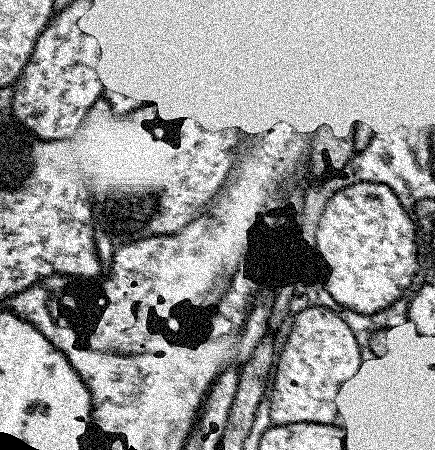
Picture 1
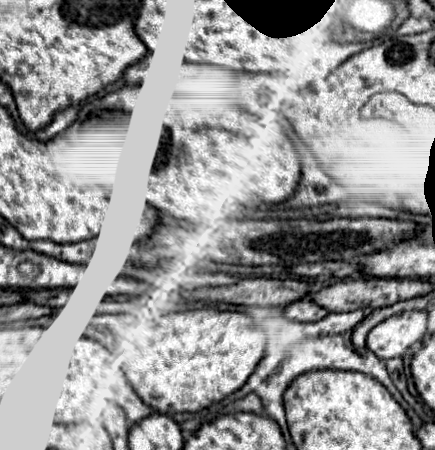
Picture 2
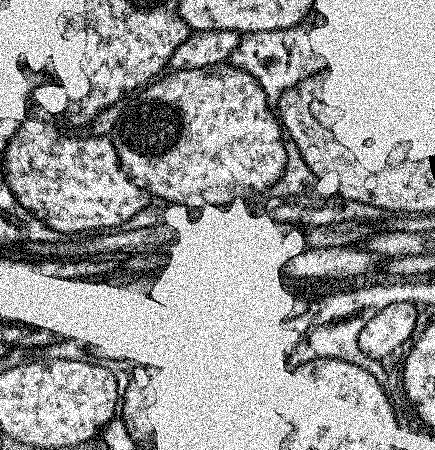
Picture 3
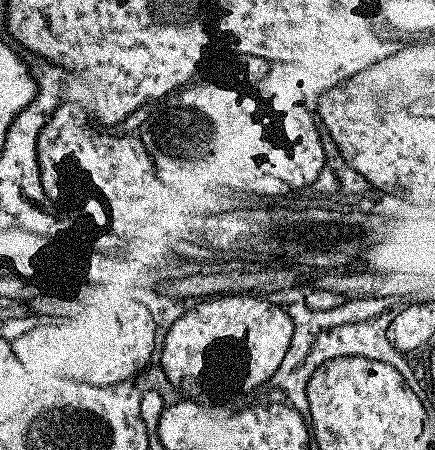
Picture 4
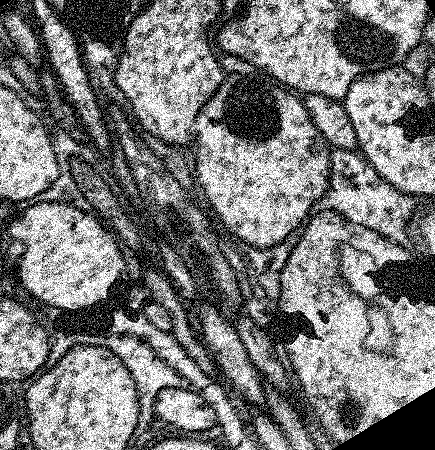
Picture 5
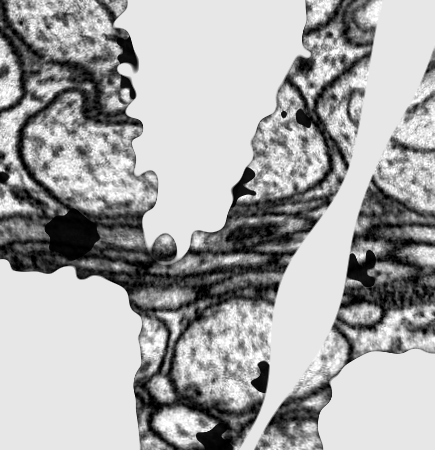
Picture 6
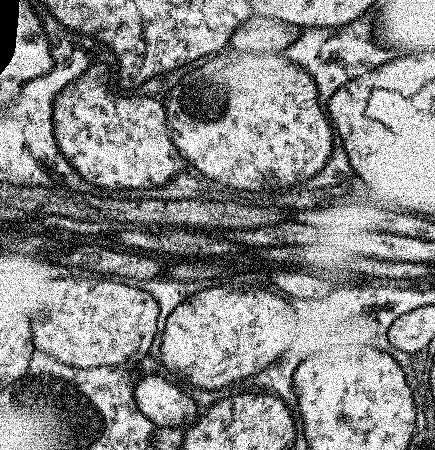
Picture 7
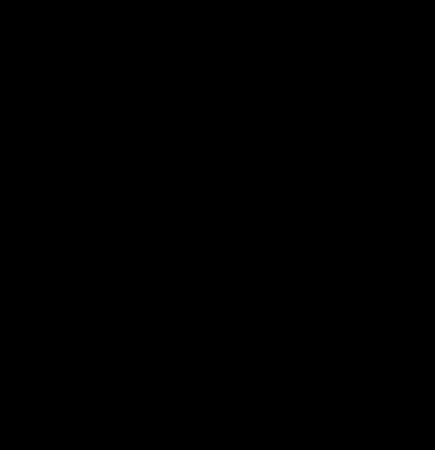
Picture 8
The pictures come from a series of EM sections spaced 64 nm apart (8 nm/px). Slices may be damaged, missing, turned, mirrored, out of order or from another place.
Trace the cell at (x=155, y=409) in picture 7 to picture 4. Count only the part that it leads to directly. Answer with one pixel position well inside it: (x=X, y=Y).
(x=184, y=427)

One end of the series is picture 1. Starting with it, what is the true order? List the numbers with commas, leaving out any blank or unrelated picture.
1, 2, 4, 5, 3, 6, 7

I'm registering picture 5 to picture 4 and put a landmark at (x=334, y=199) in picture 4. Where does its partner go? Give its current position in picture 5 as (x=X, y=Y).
(x=250, y=276)

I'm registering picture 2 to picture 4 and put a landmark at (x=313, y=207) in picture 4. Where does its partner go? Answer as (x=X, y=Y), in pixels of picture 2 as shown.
(x=287, y=219)

